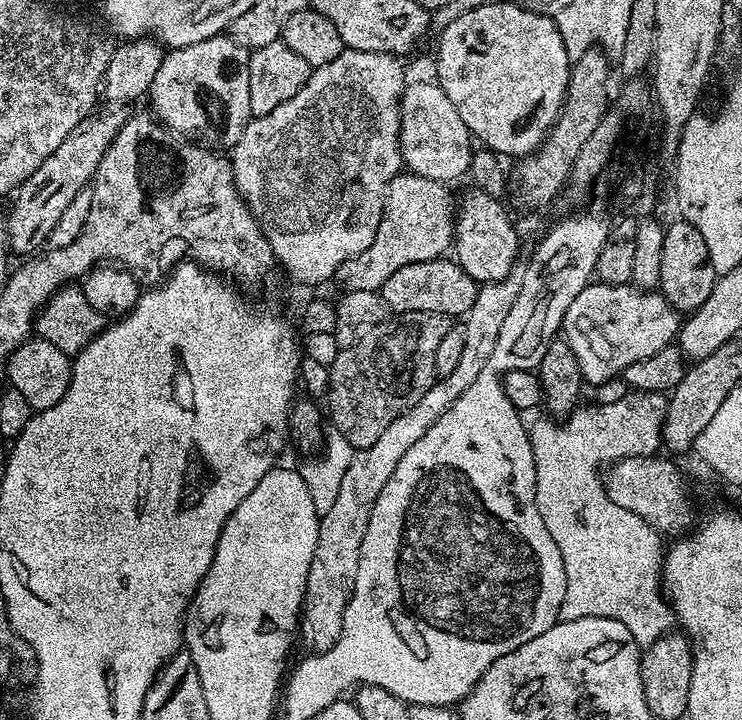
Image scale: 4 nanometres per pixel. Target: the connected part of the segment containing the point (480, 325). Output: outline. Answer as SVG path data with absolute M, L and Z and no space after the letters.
M514 270L504 280L477 287L474 306L470 306L467 316L462 320L462 327L466 330L466 346L462 346L458 367L449 376L437 379L415 406L410 406L406 414L396 418L386 428L374 446L359 449L347 467L334 506L325 516L320 517L318 542L314 546L310 574L306 574L302 626L312 632L313 653L330 650L342 634L342 618L358 578L362 538L366 538L366 526L370 526L370 514L374 510L374 502L378 502L378 494L382 494L382 486L390 482L390 474L394 474L398 462L402 462L402 456L418 442L418 438L422 438L422 434L426 434L426 430L438 422L440 415L471 386L474 378L478 378L478 374L482 374L482 370L493 363L492 355L502 343L502 322L506 322L506 314L510 314L510 306L514 306L522 290L522 280L523 275Z

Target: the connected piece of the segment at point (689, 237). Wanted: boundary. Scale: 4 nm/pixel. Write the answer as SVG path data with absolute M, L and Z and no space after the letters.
M676 218L664 230L664 241L662 242L662 270L660 271L660 283L658 291L677 312L691 314L697 312L710 298L710 294L716 285L717 272L710 262L710 250L706 250L706 238L690 226L683 218Z

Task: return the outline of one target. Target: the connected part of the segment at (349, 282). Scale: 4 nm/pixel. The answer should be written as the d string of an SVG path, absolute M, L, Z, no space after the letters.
M404 170L388 183L388 194L384 201L384 213L378 226L378 234L374 234L374 242L366 246L354 258L342 262L338 266L334 280L341 284L344 292L354 290L370 290L379 293L380 287L390 278L396 270L402 270L410 262L426 262L427 260L438 260L445 255L444 252L453 247L454 244L454 196L448 193L447 183L422 178L414 173Z

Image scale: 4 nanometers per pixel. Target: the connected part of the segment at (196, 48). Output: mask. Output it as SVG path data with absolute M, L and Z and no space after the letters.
M226 34L194 42L185 48L171 49L158 67L150 89L153 108L151 111L156 119L172 131L179 132L180 135L187 136L213 150L235 148L246 130L248 121L253 119L250 110L249 55L249 49Z

